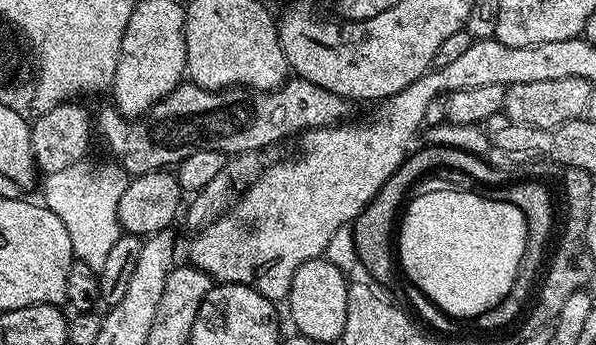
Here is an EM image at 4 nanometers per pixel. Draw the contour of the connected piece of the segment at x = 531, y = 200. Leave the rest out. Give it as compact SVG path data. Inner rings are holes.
M523 180L504 186L489 186L483 192L483 195L487 198L498 200L499 202L508 202L511 206L518 208L525 219L525 235L527 239L525 241L525 256L521 259L516 282L511 286L509 293L496 306L491 310L487 310L483 315L476 317L475 324L478 324L481 328L505 328L517 315L520 317L526 311L527 303L525 304L525 299L528 298L529 291L531 291L530 296L534 291L535 281L538 279L537 267L541 264L541 255L545 252L545 243L548 242L549 235L553 232L552 194L543 185L536 184L533 180Z

